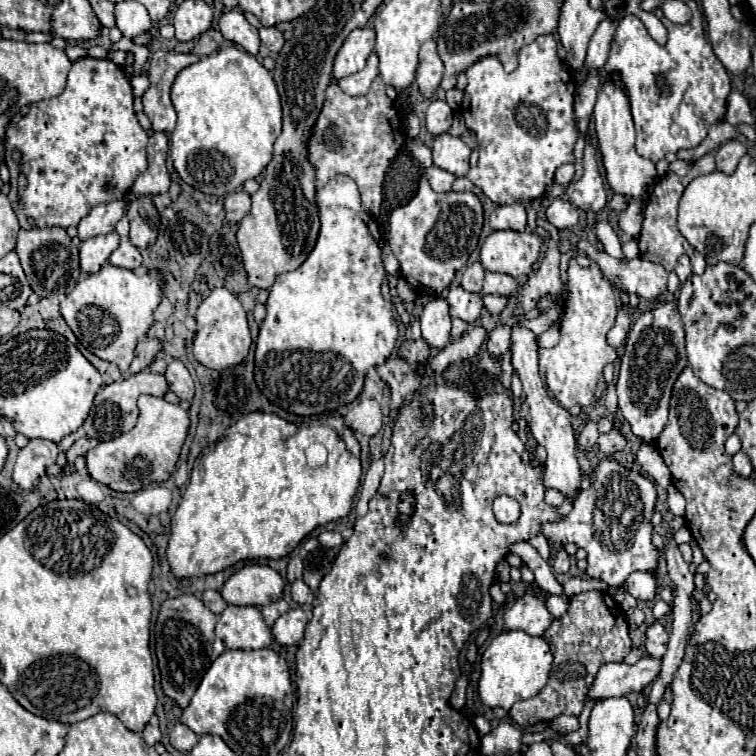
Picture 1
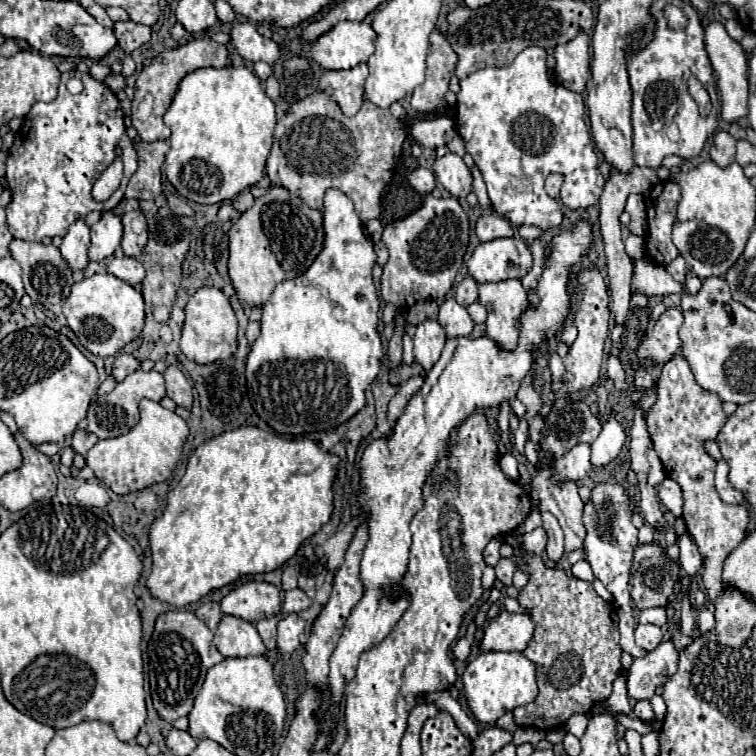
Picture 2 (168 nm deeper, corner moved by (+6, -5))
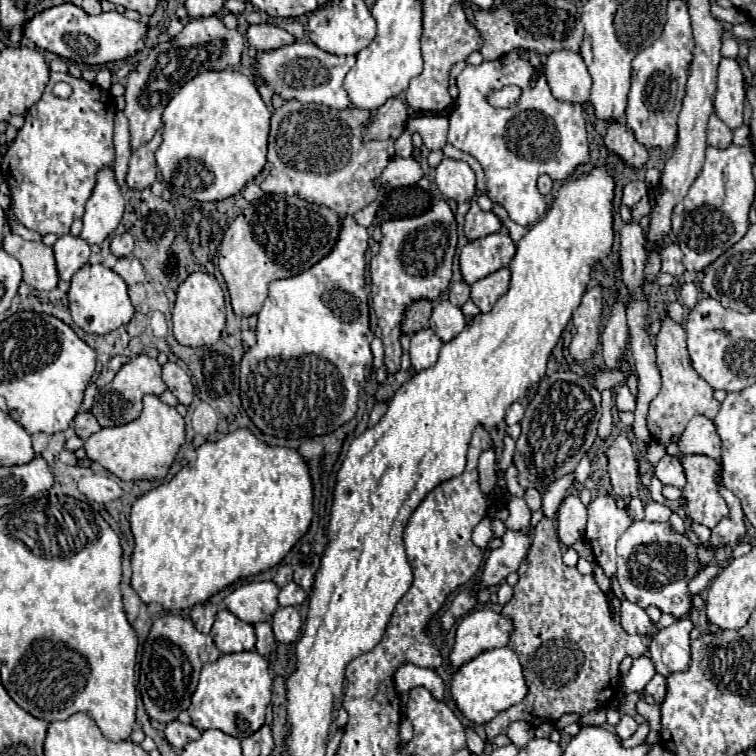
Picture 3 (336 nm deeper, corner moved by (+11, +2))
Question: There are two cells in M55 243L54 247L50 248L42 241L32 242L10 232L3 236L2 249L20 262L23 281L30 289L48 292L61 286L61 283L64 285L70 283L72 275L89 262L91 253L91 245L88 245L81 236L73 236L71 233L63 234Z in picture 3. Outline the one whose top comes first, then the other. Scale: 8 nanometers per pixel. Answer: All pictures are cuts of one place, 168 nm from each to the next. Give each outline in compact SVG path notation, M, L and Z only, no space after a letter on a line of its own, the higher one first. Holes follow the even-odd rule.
M10 232L3 236L2 249L21 264L23 281L33 291L52 291L61 286L53 248L42 241L25 240Z
M63 234L53 246L60 283L70 283L72 275L87 264L90 259L91 245L81 236Z

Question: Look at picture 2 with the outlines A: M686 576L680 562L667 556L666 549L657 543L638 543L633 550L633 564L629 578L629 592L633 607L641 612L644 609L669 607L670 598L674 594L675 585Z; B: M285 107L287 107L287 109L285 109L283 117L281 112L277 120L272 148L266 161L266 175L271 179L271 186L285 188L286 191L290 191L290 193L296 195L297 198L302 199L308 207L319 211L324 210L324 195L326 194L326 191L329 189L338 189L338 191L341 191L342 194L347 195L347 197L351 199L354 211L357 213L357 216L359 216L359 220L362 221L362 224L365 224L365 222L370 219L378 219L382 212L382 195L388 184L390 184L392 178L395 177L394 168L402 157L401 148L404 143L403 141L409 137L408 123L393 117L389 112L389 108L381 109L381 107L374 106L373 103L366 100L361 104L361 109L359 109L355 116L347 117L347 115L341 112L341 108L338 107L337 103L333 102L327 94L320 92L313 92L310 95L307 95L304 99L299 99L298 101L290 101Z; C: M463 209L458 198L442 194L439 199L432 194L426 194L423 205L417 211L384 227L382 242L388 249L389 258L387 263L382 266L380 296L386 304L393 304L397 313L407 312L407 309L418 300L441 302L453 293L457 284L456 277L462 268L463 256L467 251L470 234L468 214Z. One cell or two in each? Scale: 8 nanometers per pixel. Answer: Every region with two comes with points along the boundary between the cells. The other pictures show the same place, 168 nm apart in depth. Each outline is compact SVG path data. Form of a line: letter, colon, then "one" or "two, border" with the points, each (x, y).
A: one
B: one
C: one

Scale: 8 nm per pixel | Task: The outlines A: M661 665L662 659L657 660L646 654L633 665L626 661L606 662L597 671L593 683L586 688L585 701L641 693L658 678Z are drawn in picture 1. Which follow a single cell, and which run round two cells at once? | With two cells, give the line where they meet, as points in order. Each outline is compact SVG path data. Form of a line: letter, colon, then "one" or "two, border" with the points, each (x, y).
A: one

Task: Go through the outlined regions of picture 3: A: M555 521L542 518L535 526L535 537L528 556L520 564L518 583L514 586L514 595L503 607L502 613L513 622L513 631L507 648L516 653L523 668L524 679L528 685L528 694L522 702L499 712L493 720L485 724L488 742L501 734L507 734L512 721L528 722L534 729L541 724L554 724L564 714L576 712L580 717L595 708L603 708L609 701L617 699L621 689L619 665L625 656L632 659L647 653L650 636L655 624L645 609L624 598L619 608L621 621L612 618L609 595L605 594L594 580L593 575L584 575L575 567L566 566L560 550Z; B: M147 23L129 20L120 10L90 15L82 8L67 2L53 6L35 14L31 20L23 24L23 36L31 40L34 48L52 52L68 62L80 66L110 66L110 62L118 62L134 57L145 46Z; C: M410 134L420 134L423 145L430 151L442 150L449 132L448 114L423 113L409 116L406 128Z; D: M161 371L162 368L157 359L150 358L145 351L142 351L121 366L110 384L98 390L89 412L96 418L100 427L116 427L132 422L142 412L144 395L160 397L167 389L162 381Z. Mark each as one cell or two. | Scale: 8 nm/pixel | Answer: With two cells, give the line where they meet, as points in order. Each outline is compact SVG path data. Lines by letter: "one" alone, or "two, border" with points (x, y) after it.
A: two, border (619, 621), (618, 623), (628, 633), (644, 636), (647, 634), (649, 636)
B: one
C: one
D: one

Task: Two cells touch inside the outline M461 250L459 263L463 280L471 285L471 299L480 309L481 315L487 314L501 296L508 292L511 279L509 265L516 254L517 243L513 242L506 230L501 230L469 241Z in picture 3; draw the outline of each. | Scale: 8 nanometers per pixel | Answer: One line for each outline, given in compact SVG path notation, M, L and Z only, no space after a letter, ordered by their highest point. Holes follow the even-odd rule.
M501 230L469 241L461 250L459 263L462 277L471 285L500 268L509 267L516 254L517 243L506 230Z
M509 267L500 268L493 274L471 284L471 299L480 309L481 315L487 314L494 304L508 292L511 272Z

